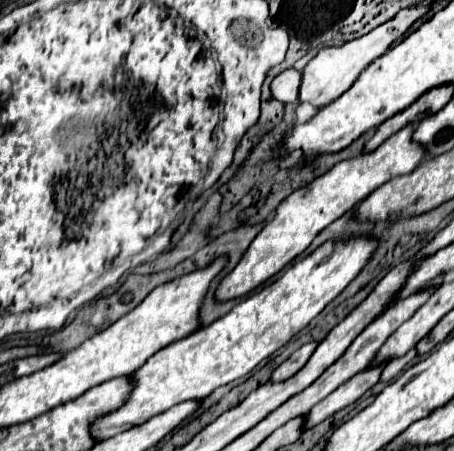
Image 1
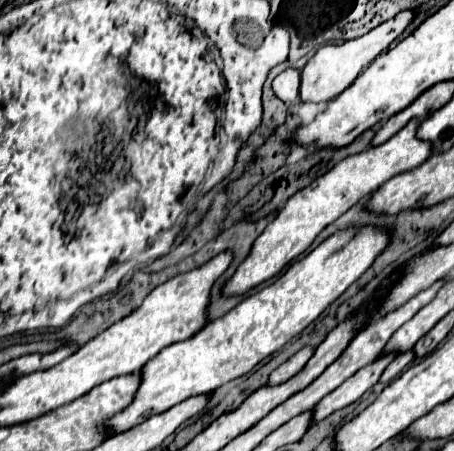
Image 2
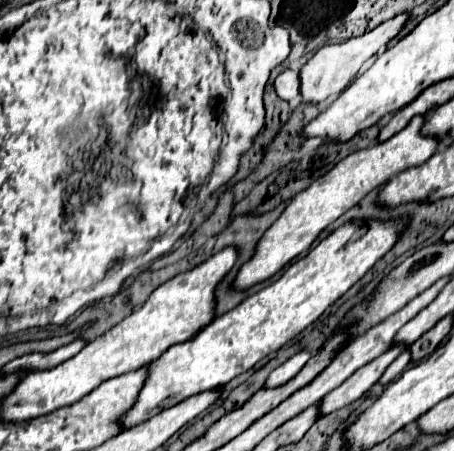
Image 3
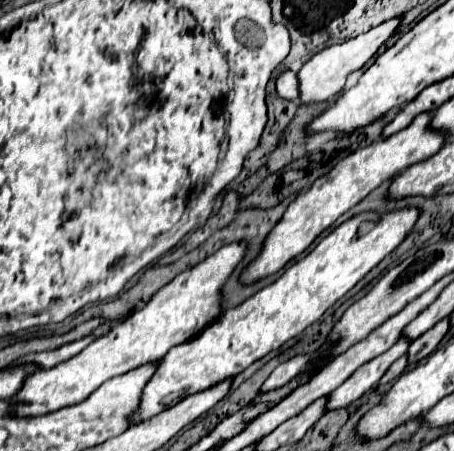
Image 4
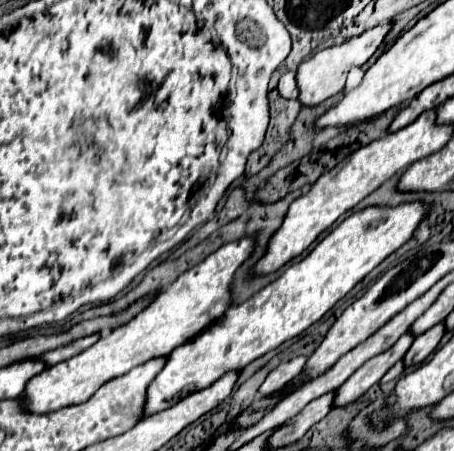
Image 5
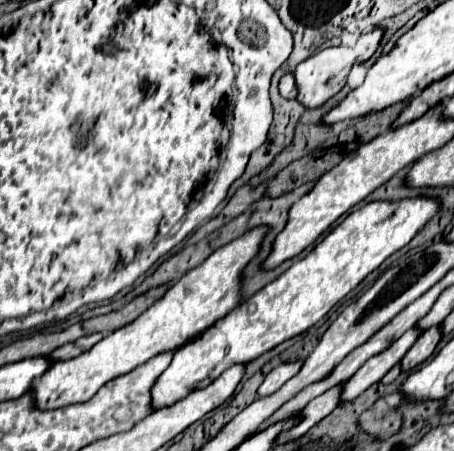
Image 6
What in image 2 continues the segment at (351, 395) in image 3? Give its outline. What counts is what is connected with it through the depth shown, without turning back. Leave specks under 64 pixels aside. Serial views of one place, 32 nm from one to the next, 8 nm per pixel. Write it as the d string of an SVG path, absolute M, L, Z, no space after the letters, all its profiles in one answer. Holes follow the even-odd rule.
M396 354L392 356L382 356L376 362L372 362L370 366L364 366L360 372L356 372L352 378L348 378L344 384L340 384L334 392L330 392L324 400L320 400L314 408L312 408L312 424L324 420L326 416L330 416L332 412L350 406L352 402L356 402L366 390L370 390L378 380L380 374L384 372L384 368L396 358Z

